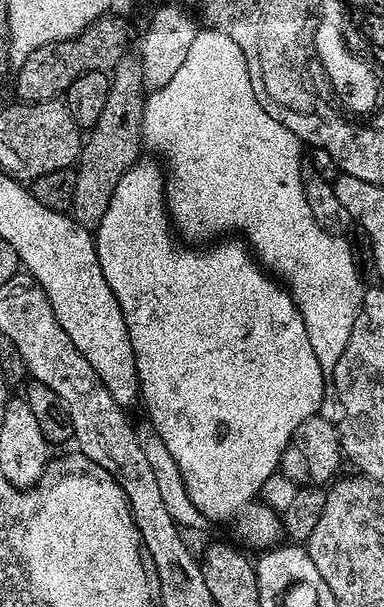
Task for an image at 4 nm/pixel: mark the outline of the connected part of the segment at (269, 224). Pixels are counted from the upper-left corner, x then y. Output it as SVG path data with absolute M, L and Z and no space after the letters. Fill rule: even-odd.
M200 29L173 80L146 95L143 141L163 154L167 161L165 170L169 177L165 182L165 201L174 229L180 235L183 233L184 239L215 240L220 236L234 235L231 234L234 230L244 234L239 236L245 239L260 267L270 271L291 291L291 299L305 320L305 332L309 336L309 344L313 344L317 364L321 364L324 372L334 371L337 360L341 360L341 352L345 352L345 344L349 344L353 324L363 306L365 282L359 279L361 269L348 239L325 232L317 220L313 220L303 187L304 143L296 134L289 132L285 124L269 116L261 104L257 104L245 56L235 41L225 36L225 32Z

